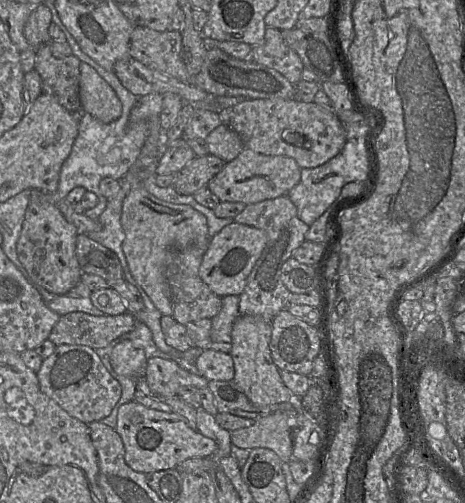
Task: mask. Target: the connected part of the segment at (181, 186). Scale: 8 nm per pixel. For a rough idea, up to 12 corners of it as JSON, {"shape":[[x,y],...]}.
{"shape":[[210,154],[195,157],[177,174],[174,189],[194,195],[225,165]]}

